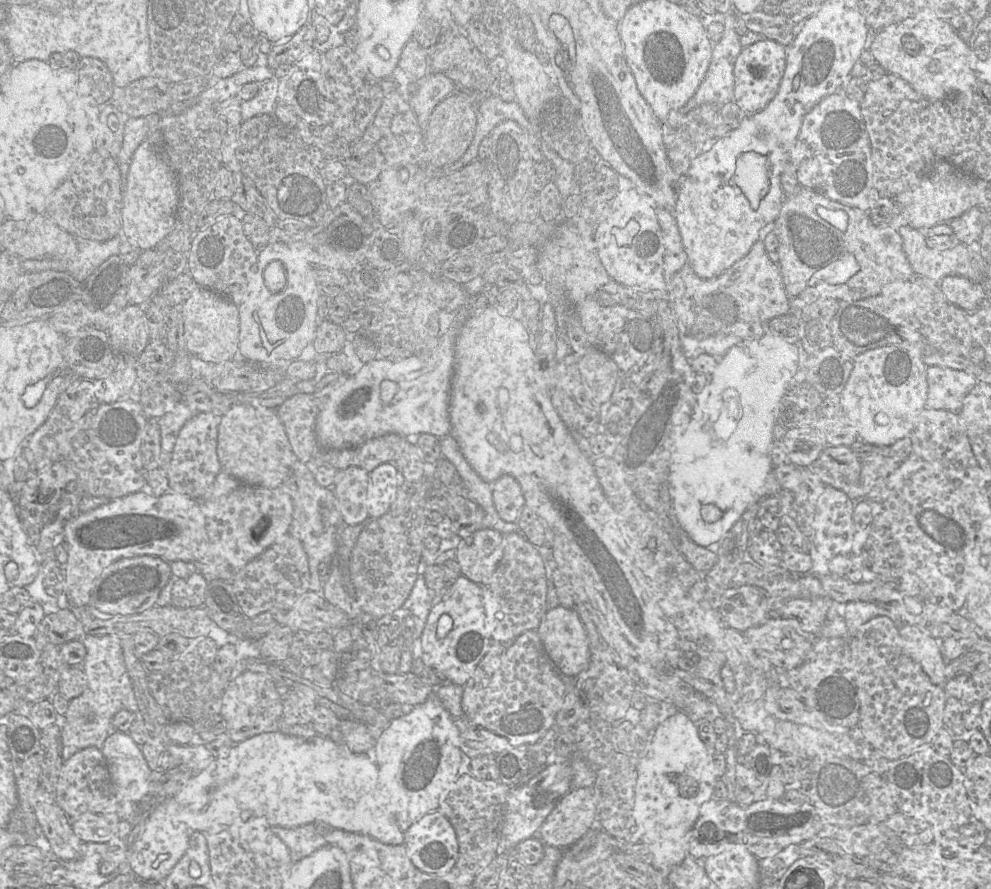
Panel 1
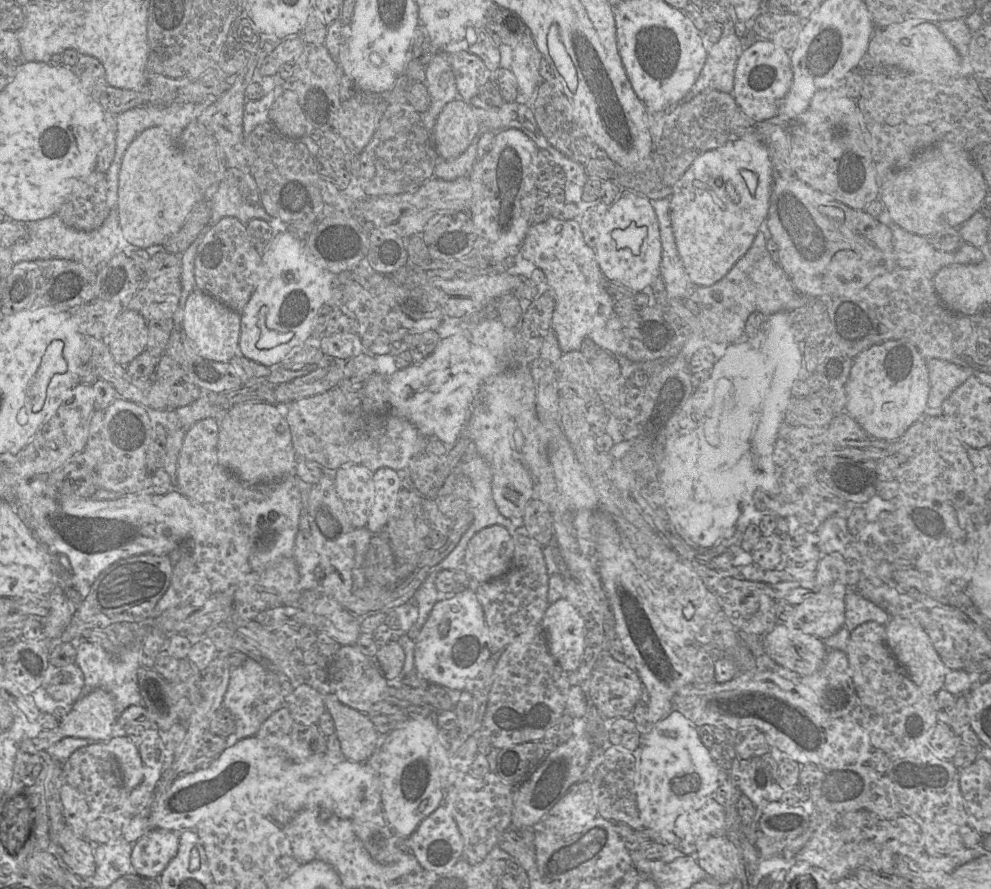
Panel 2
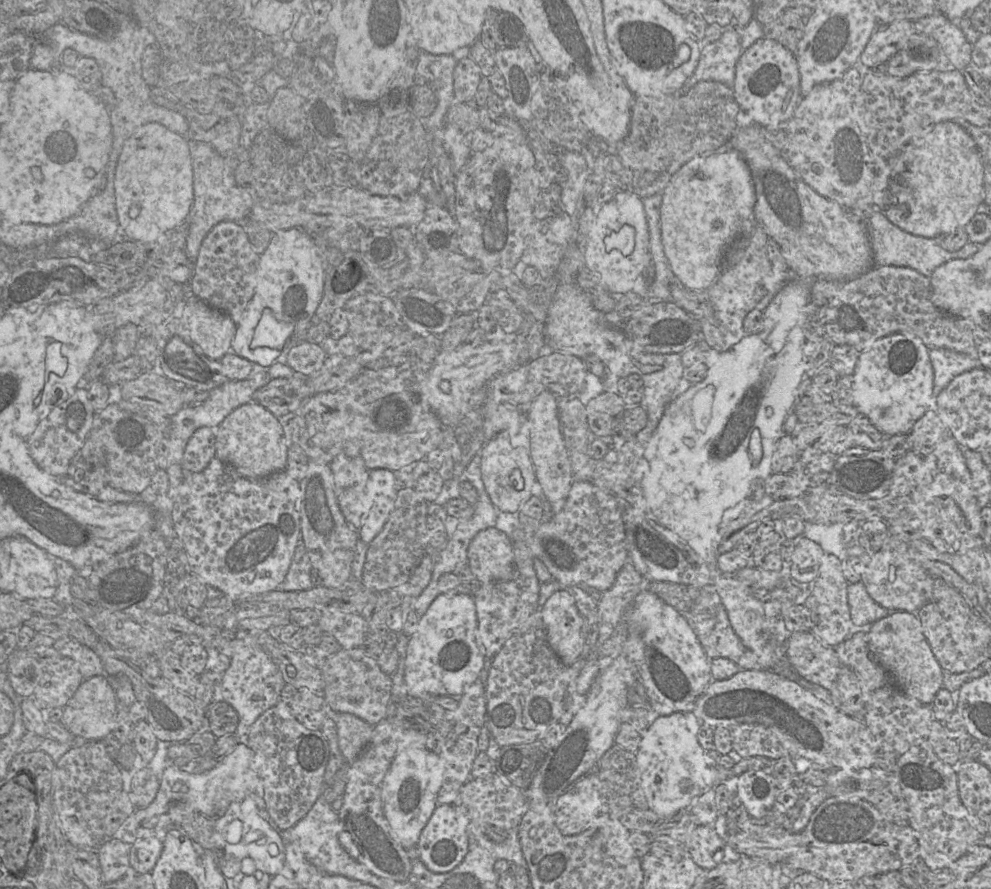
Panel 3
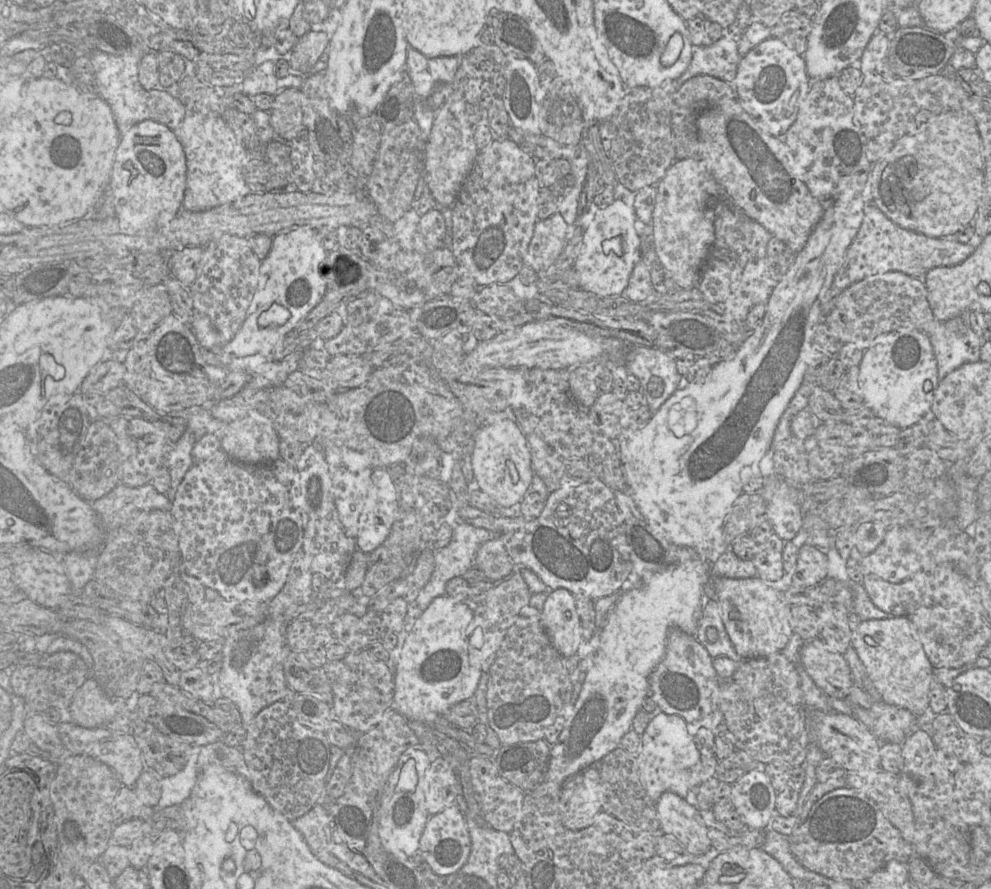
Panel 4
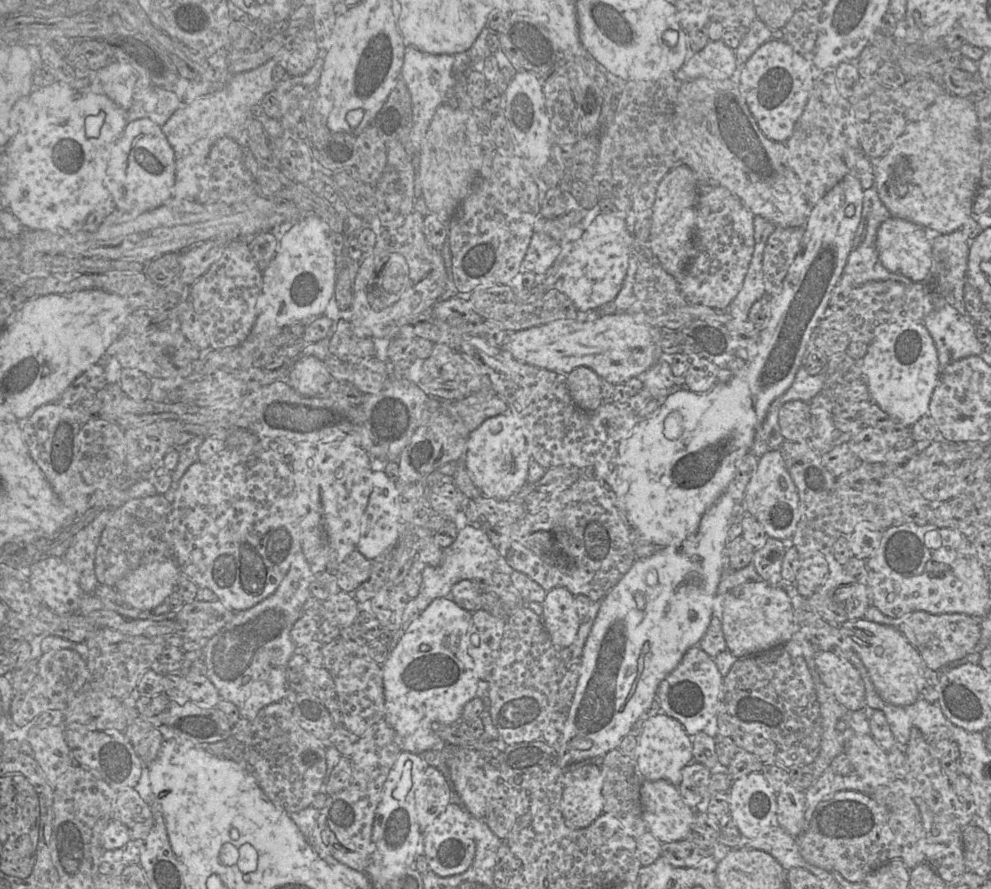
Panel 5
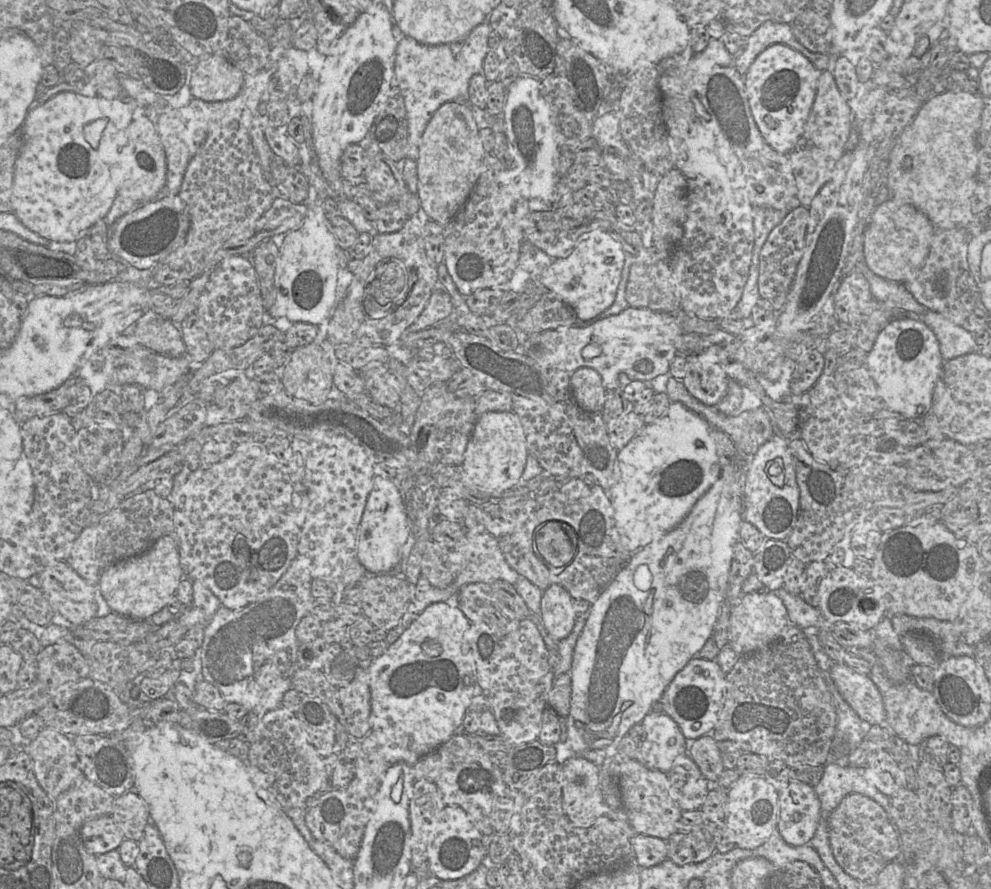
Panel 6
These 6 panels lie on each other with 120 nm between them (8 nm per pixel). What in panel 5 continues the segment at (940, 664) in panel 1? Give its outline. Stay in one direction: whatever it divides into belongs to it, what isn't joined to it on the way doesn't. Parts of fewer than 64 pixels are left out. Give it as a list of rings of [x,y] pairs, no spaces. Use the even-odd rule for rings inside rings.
[[[865,618],[839,625],[843,639],[860,657],[880,697],[896,706],[909,706],[921,698],[922,677],[928,668],[919,653],[897,627],[875,623]]]

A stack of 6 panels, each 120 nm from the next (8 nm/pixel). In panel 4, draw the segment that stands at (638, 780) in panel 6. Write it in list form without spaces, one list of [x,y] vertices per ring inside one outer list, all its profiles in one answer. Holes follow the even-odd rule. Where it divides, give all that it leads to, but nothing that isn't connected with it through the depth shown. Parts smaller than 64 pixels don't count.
[[[666,791],[655,802],[655,807],[661,834],[672,836],[693,855],[700,856],[712,849],[700,811],[686,799]]]

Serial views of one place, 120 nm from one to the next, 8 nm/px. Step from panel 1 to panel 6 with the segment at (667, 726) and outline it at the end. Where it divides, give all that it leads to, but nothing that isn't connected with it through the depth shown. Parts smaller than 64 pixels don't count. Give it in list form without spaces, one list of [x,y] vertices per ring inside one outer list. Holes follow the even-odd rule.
[[[649,712],[640,722],[636,742],[635,759],[647,768],[668,772],[676,757],[687,754],[689,743],[677,723],[665,712]]]

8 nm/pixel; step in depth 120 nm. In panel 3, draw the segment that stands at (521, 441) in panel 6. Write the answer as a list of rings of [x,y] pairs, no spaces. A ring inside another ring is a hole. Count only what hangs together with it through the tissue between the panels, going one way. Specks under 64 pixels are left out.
[[[499,433],[484,444],[479,454],[482,481],[492,504],[499,511],[519,513],[532,496],[532,488],[537,482],[530,447],[514,447],[506,433]]]

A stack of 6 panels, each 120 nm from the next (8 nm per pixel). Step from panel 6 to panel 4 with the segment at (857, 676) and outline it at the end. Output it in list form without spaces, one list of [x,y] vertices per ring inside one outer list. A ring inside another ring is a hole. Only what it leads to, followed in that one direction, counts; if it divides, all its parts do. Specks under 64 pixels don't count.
[[[820,638],[806,641],[801,662],[814,683],[830,698],[846,699],[854,681],[843,655],[830,649]]]

